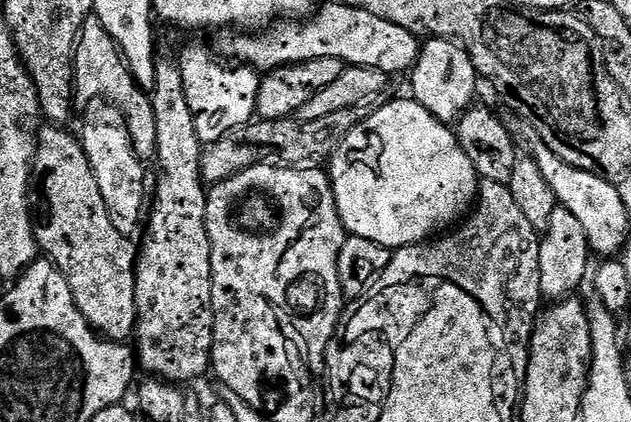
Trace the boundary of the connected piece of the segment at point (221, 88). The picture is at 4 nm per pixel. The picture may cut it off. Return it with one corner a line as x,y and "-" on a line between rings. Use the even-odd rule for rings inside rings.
188,46
181,54
178,54
182,80
186,84
186,101
190,104
190,112
194,112
194,128
198,128
198,136
201,143
204,144
222,140
222,136
234,132
240,126
247,126
257,117
256,101
258,100
261,79
261,75
251,66
236,64
233,65
234,68
231,70
228,67
231,65
221,64
214,57
213,51
209,47
208,50
204,46

